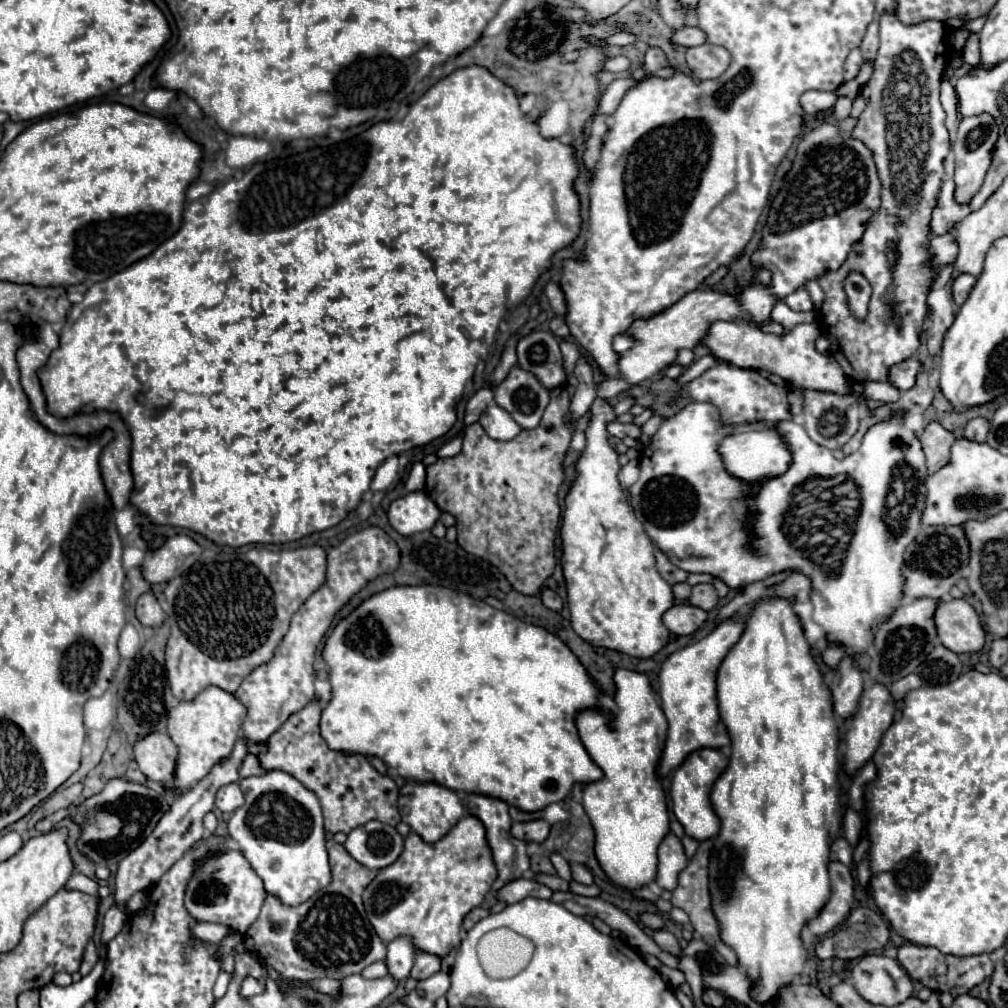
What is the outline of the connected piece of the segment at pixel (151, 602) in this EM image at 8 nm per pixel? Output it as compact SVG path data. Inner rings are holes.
M143 593L137 599L137 619L143 625L151 625L151 627L161 627L165 623L165 611L161 609L159 601L151 595L151 593Z

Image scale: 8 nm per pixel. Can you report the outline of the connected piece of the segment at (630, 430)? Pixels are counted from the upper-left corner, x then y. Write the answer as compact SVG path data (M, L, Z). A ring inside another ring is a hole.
M615 421L607 429L609 429L609 433L613 437L619 437L619 439L623 439L623 437L639 439L641 437L641 425L635 425L635 423L619 423L619 421Z

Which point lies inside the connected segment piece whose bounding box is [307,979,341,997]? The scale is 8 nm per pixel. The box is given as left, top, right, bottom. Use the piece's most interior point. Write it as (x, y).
(329, 986)

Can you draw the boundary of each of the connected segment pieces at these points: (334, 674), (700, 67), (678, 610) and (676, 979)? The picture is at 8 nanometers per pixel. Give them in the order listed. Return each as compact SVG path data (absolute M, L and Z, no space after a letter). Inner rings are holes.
M440 585L395 586L385 589L363 601L363 605L359 605L331 631L325 641L323 659L331 669L329 681L333 687L333 699L323 709L321 735L331 749L375 755L389 767L397 769L397 773L405 779L417 783L437 783L451 791L495 797L527 813L535 813L551 803L565 801L573 785L587 785L603 777L603 771L595 765L593 759L589 759L589 753L583 747L575 725L577 713L581 713L583 709L599 707L599 687L593 683L587 669L579 663L573 651L547 629L525 623L501 609L493 609L487 603L479 603L465 593L457 593Z
M699 45L699 47L687 47L685 51L687 67L691 69L693 77L697 81L715 79L729 67L729 51L719 45Z
M673 605L663 613L665 627L675 635L695 633L705 619L707 619L707 613L693 605Z
M661 965L659 967L659 975L663 977L663 981L669 985L669 987L679 987L681 983L685 983L685 979L683 979L683 973L681 971L675 971L675 969L669 969L669 967L665 967L665 965Z

